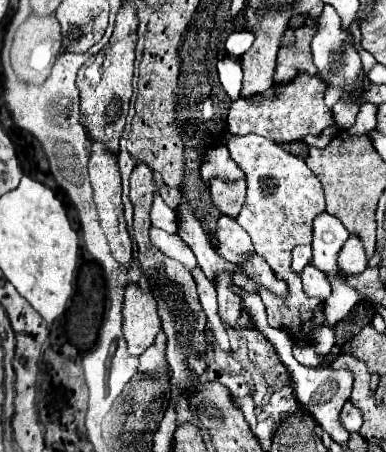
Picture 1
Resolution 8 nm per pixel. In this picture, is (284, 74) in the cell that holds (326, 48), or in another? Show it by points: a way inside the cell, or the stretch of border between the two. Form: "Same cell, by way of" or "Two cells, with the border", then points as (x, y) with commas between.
Two cells, with the border (315, 24), (317, 25), (317, 31), (316, 33), (314, 33), (314, 38), (312, 39), (311, 44), (313, 60), (315, 66), (318, 68), (318, 75)

